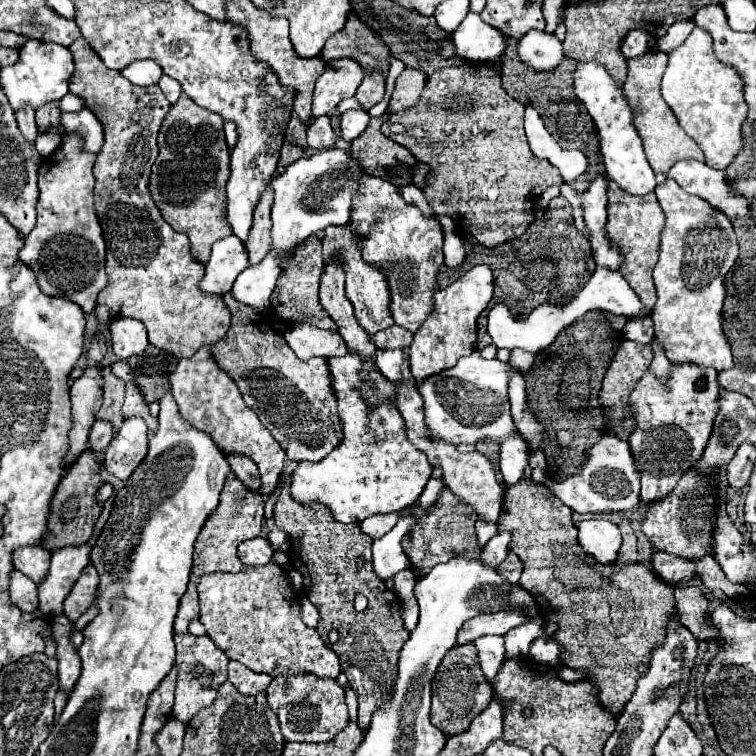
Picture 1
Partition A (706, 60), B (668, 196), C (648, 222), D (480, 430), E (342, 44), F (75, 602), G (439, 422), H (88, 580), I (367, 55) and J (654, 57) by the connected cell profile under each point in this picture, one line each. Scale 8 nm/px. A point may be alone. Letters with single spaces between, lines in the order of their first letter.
A
B
C
D G
E I
F H
J

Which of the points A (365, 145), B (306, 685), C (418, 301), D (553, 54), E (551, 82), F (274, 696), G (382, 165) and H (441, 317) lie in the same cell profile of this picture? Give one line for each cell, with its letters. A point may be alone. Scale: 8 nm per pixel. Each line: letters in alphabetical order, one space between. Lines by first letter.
A G
B F
C
D
E
H

